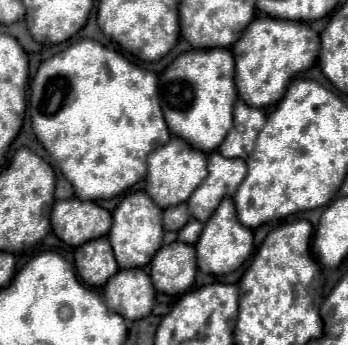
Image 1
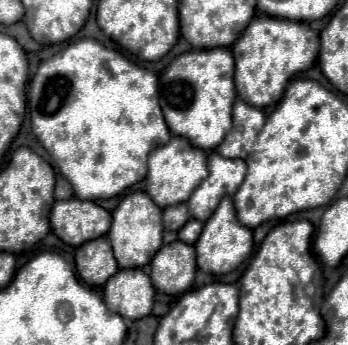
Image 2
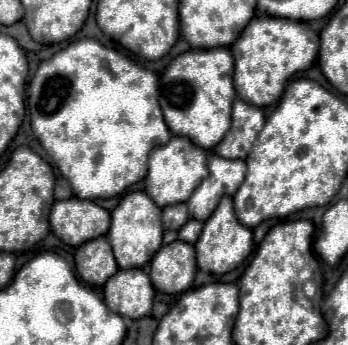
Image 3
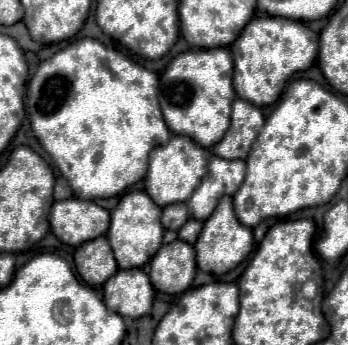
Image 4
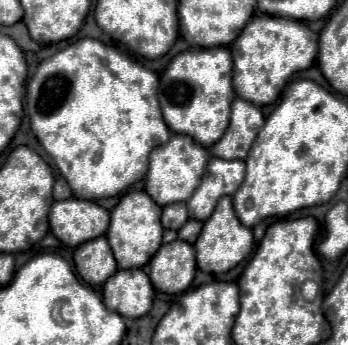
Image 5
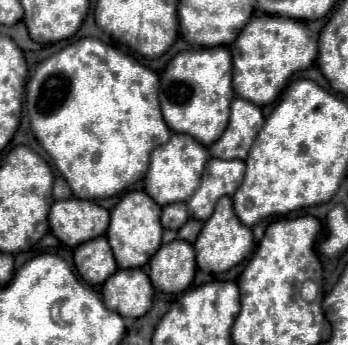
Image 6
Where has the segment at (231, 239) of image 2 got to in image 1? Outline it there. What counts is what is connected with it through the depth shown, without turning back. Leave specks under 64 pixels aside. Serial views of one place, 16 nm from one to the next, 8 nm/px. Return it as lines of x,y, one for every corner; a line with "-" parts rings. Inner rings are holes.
224,198
220,202
220,206
216,208
216,212
212,214
212,218
204,224
204,230
200,234
200,240
196,242
198,268
200,268
200,272
214,274
214,276
230,274
230,272
234,272
236,268
240,268
246,262
246,258
252,254
252,248
254,248
252,230
250,228
244,228
238,222
232,198

